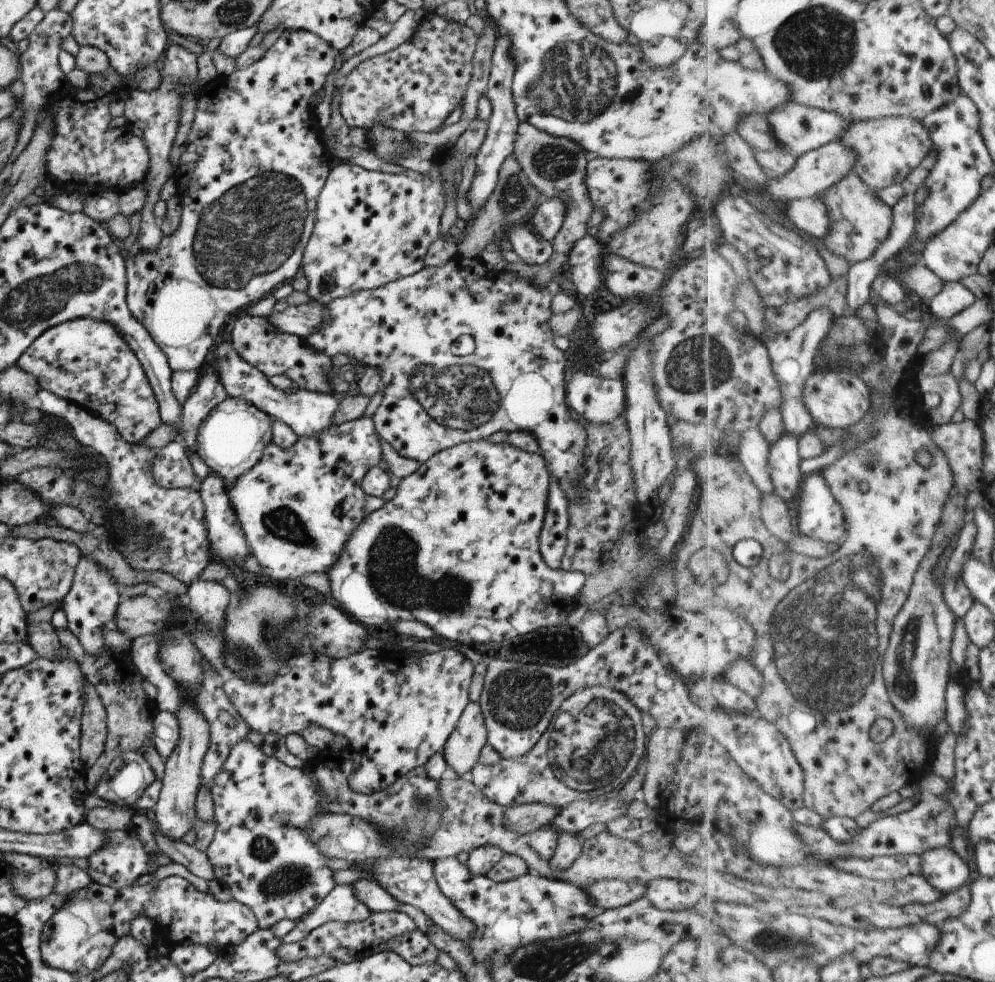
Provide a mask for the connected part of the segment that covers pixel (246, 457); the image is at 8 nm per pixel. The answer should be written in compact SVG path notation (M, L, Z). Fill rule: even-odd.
M227 397L217 404L199 425L193 452L197 453L210 470L222 478L224 483L231 485L259 460L263 449L271 443L271 440L272 432L268 415L255 408L251 403Z

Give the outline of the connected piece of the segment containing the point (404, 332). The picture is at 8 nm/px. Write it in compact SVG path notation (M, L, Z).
M592 233L583 235L577 239L566 254L566 263L560 267L559 275L555 274L544 286L534 284L529 279L519 277L509 271L487 270L486 266L479 258L467 258L460 254L455 254L453 258L445 262L443 266L425 266L423 265L416 273L406 277L399 277L397 280L388 282L383 286L351 293L346 297L339 297L327 303L324 307L324 319L322 327L312 335L309 335L303 342L309 345L317 352L323 352L324 355L335 356L335 354L345 354L348 358L357 360L364 368L374 368L380 373L380 388L382 388L382 397L373 413L372 423L376 434L382 438L399 456L406 459L413 459L418 463L429 460L436 452L467 441L478 441L491 436L498 430L521 431L532 434L538 444L539 454L544 458L544 465L548 474L556 480L557 486L567 499L578 500L578 478L582 470L583 451L586 443L586 430L566 405L565 389L563 380L567 378L563 372L567 368L568 362L565 360L565 354L559 350L552 341L554 335L549 330L548 320L552 315L550 311L550 300L554 294L560 291L561 274L564 273L575 286L577 294L591 294L602 284L602 271L600 264L603 258L603 245L593 238Z

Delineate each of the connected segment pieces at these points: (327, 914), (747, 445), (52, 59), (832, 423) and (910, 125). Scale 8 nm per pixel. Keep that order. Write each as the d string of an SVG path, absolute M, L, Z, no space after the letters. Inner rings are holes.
M335 885L311 912L294 921L295 926L280 938L280 942L299 942L313 928L329 920L357 922L365 920L369 915L369 909L354 897L350 885Z
M757 428L742 434L741 446L736 450L754 483L765 495L776 492L770 467L770 447L764 434Z
M51 9L44 13L42 20L31 30L31 33L26 37L27 48L18 54L18 69L19 72L21 72L19 80L21 80L21 84L23 84L21 96L22 106L20 107L22 124L10 157L6 161L8 166L11 165L14 158L29 142L34 131L38 112L45 106L46 102L48 102L49 96L57 93L61 85L66 81L64 74L59 68L57 57L58 52L61 50L60 42L69 36L70 28L70 16L58 9Z
M816 370L804 388L805 406L812 414L814 422L830 429L847 429L860 424L872 406L873 394L868 384L857 374L847 370Z
M885 117L882 119L857 121L851 123L846 128L846 131L842 134L840 140L837 140L835 142L841 142L847 148L854 149L854 151L856 152L856 163L854 164L852 171L850 173L847 173L837 184L834 184L834 186L831 187L828 191L824 191L823 198L821 198L821 200L826 204L828 211L830 212L831 219L830 231L827 236L824 236L823 243L825 243L825 246L830 249L831 252L838 254L840 257L846 258L852 266L855 263L870 259L877 252L878 248L886 242L887 238L889 238L891 229L894 226L894 207L889 206L889 204L885 204L883 200L879 199L879 196L877 196L877 194L879 194L879 190L883 190L883 188L887 188L887 186L891 186L891 184L903 184L916 168L922 166L922 162L926 159L929 151L933 148L934 142L931 140L931 135L929 134L929 132L927 132L925 126L923 126L922 121L915 120L911 117Z

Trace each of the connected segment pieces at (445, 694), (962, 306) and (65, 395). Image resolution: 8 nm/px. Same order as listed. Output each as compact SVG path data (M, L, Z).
M363 648L362 651L355 653L342 659L329 659L327 657L306 659L303 662L291 663L286 669L275 675L270 681L262 683L256 680L245 680L240 678L230 679L222 683L222 687L226 697L230 700L233 708L242 716L243 722L253 731L259 734L273 733L279 736L287 736L291 733L300 733L306 726L317 725L326 728L335 734L344 736L348 740L348 747L357 753L358 767L354 775L347 776L348 786L356 793L372 795L384 788L387 788L396 778L403 776L406 772L413 770L415 767L423 767L430 756L435 755L442 750L447 737L455 728L455 723L466 707L468 700L468 692L474 666L471 661L465 659L461 653L453 649L439 649L434 653L422 654L416 657L411 655L408 650L383 650L381 648L369 649Z
M959 281L945 283L943 290L927 305L928 311L937 319L949 322L956 314L969 308L977 298Z
M76 318L52 326L27 345L15 364L25 372L31 373L41 389L51 392L60 399L75 403L90 414L112 424L121 438L128 443L149 441L162 423L157 401L140 362L108 322Z

